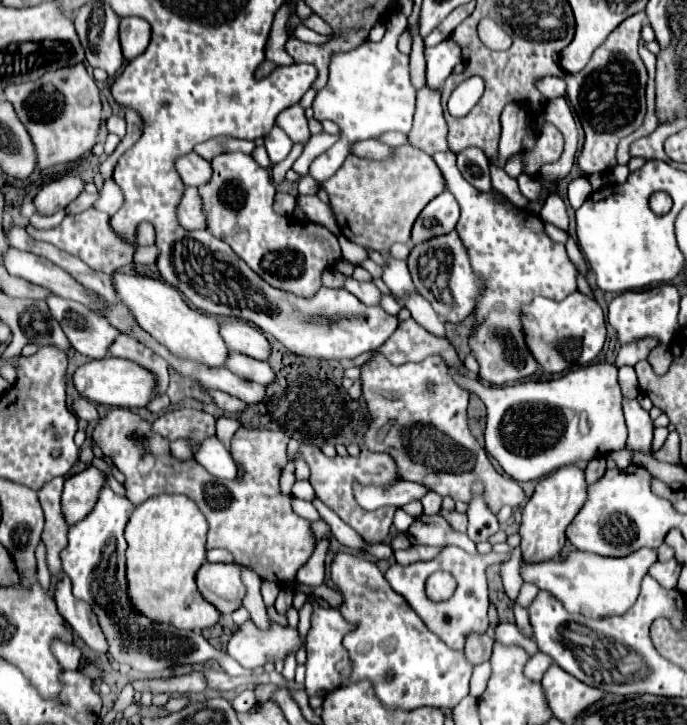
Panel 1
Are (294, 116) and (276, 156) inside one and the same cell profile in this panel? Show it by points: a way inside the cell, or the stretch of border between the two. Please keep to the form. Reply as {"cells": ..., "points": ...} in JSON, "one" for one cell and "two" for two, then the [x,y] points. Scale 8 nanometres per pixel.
{"cells":"two","points":[[275,125],[278,125],[281,131],[286,133],[288,138],[295,143]]}

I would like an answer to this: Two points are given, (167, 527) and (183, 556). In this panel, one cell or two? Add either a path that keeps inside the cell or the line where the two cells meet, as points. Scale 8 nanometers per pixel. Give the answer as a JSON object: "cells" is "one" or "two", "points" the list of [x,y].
{"cells":"one","points":[[180,541]]}

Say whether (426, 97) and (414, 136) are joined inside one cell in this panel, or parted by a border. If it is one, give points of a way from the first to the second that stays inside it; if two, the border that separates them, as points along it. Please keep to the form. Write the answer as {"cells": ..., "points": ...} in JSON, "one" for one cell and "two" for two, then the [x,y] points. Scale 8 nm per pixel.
{"cells":"one","points":[[420,117]]}

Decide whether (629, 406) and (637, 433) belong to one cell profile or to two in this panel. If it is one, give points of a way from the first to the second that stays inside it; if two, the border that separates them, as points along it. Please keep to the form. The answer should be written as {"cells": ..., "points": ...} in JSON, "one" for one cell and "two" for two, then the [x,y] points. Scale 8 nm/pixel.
{"cells":"one","points":[[633,420]]}

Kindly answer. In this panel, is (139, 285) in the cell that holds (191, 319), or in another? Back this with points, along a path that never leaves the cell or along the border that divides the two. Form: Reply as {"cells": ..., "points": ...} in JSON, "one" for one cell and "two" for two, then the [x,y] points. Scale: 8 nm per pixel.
{"cells":"one","points":[[164,305]]}

